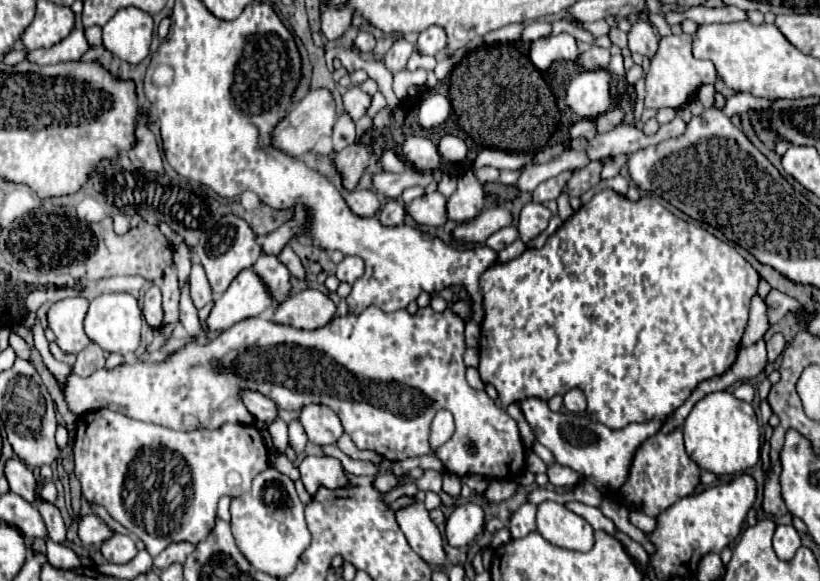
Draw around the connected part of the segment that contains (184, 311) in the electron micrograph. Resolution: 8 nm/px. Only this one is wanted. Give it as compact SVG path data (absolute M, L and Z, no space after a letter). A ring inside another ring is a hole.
M185 284L185 288L181 290L181 324L185 326L185 330L195 336L201 338L203 330L201 330L201 322L197 318L197 308L193 306L191 298L189 298L189 286Z

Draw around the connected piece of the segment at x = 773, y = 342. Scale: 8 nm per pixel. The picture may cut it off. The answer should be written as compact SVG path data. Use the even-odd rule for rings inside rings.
M773 334L769 340L767 340L767 364L771 366L775 362L775 358L785 350L785 340L781 334Z

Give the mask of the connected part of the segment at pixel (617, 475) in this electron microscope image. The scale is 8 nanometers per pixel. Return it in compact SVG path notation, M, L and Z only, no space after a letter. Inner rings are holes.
M527 398L521 404L521 412L531 426L537 442L547 446L553 454L555 460L561 466L569 466L583 474L595 488L603 492L615 492L619 486L627 480L629 464L633 458L633 452L639 448L639 444L649 438L651 434L657 434L661 430L661 420L649 420L643 424L629 424L621 430L611 430L599 422L589 420L583 414L563 414L563 412L553 412L549 410L545 400L539 398ZM571 420L571 424L569 424Z

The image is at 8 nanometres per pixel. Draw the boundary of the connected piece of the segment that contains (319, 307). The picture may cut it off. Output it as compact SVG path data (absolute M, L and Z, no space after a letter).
M305 290L291 294L281 306L275 306L273 320L277 324L289 324L299 330L315 330L329 324L335 314L335 304L319 290Z

